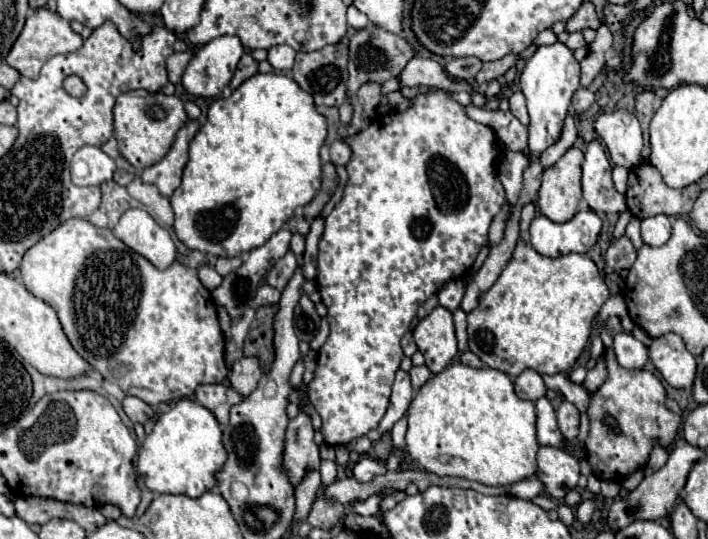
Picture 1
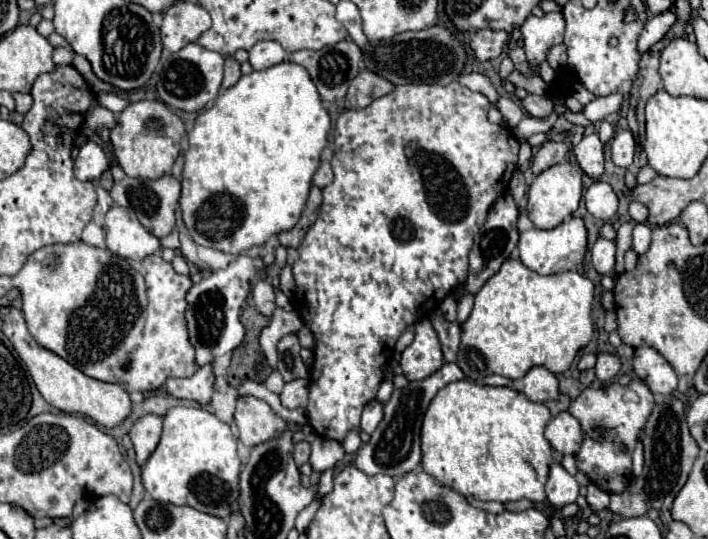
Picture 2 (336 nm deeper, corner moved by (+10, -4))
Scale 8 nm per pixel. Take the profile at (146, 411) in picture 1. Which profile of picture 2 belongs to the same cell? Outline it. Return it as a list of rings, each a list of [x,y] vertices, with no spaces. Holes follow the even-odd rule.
[[[144,415],[132,425],[130,439],[136,449],[138,465],[142,465],[148,459],[148,455],[156,449],[160,433],[162,433],[162,417],[158,415]]]

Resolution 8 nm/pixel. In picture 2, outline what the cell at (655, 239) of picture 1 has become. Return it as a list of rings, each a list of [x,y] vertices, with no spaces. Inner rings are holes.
[[[636,223],[632,233],[632,251],[636,255],[644,255],[650,247],[650,241],[652,241],[652,227],[646,223]]]

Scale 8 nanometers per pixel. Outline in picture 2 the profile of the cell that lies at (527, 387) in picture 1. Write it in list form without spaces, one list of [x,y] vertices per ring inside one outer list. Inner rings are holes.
[[[532,367],[522,377],[522,393],[536,403],[546,403],[558,397],[558,379],[546,367]]]

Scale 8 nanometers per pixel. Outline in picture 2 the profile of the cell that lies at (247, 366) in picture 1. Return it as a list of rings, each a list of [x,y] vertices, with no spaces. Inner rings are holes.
[[[252,395],[238,397],[234,421],[240,433],[240,441],[246,447],[256,447],[286,429],[286,421],[274,415],[270,405]]]

